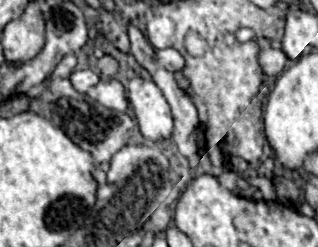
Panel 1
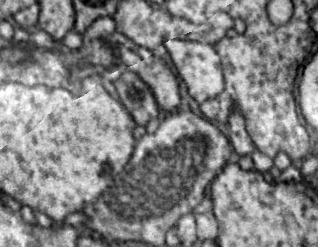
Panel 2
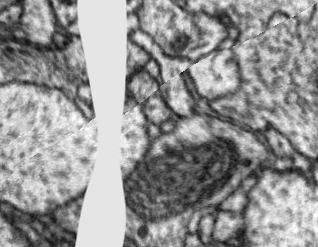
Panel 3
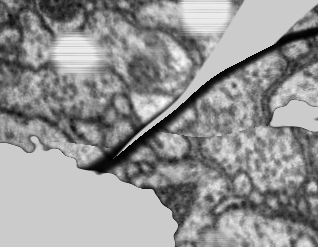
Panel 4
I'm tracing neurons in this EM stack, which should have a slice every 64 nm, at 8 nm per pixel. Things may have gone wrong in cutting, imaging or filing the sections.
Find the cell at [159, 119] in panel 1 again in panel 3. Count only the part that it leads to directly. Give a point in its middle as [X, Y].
[213, 74]

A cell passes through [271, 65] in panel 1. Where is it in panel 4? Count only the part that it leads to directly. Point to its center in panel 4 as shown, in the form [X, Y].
[295, 48]

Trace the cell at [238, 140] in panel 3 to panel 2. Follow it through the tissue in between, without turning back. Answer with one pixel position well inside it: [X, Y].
[169, 172]

